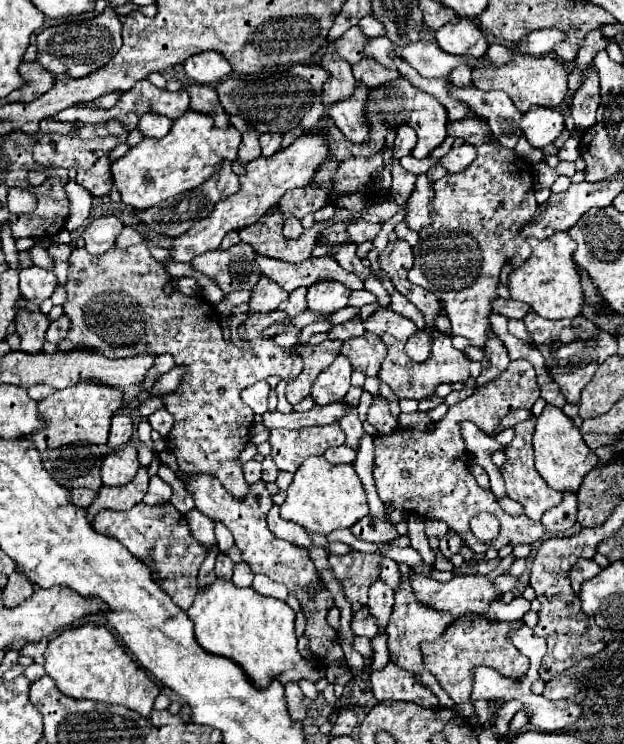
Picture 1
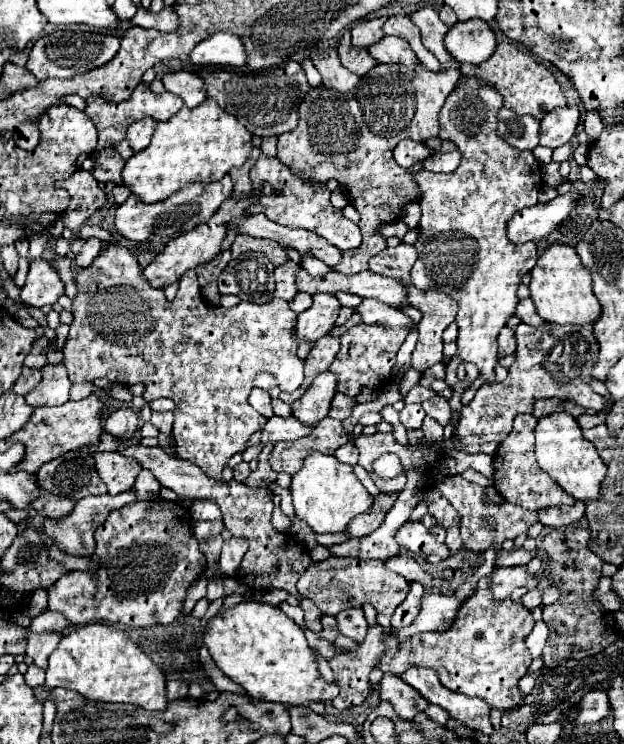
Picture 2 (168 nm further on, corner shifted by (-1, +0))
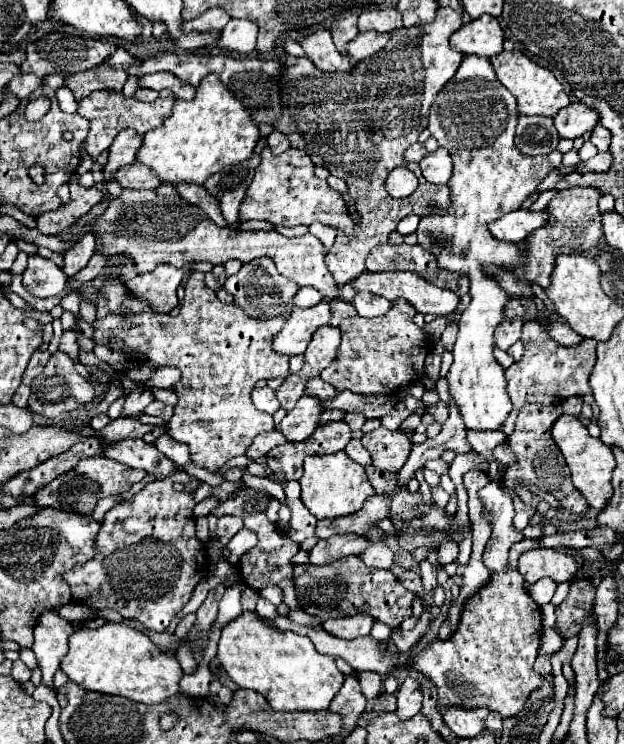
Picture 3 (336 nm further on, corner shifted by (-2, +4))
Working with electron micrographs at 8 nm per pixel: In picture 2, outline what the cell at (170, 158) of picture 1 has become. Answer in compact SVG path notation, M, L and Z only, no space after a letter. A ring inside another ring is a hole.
M208 97L202 105L198 105L194 109L182 107L170 121L156 123L152 143L144 151L134 153L126 161L122 179L124 179L124 185L134 195L142 197L144 203L158 203L158 201L164 201L166 197L170 197L172 193L176 193L178 189L182 189L186 183L210 183L210 181L222 179L232 167L238 167L248 159L252 147L254 145L252 145L250 131L244 125L240 125L236 117L230 117L230 113L218 109L218 103Z

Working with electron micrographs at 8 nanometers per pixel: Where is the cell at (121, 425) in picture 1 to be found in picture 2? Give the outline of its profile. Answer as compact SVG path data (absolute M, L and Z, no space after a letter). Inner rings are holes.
M122 407L122 409L116 409L108 415L106 423L104 423L104 429L120 439L124 437L132 437L138 429L138 415L136 411L132 411L130 407Z

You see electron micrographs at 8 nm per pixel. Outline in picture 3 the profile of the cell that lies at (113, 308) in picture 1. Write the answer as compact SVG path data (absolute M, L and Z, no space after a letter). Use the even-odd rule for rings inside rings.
M193 271L189 275L185 283L183 305L177 317L153 311L143 299L131 295L119 277L105 279L95 301L97 317L93 321L93 339L97 345L105 347L109 347L111 341L123 343L129 349L129 353L123 355L145 359L147 363L153 365L153 371L161 367L177 367L181 371L181 379L171 387L177 393L179 403L175 405L175 415L167 423L167 433L175 441L189 445L193 465L203 467L211 473L219 473L219 469L229 459L233 459L235 455L243 455L259 433L275 427L271 415L253 407L249 393L259 379L287 379L291 375L289 357L273 351L271 345L273 345L273 335L279 333L279 329L283 329L283 325L291 317L293 303L289 303L279 317L255 319L245 315L245 311L235 303L221 303L217 295L211 289L207 289L203 277L205 273L201 271Z

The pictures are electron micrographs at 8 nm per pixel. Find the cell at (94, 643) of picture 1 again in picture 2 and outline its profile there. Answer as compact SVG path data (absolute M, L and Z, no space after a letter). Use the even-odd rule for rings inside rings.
M90 623L74 627L64 635L56 651L48 659L46 671L48 687L66 687L78 691L90 701L132 703L148 711L164 711L166 701L166 675L130 637L116 627L104 623Z

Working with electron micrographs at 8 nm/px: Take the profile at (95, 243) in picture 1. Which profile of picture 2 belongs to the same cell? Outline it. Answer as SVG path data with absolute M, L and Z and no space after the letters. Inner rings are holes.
M88 239L88 241L84 243L84 247L80 249L80 253L76 253L74 263L76 263L80 269L90 267L92 261L94 261L94 257L98 257L98 253L100 253L100 243L102 243L100 239Z

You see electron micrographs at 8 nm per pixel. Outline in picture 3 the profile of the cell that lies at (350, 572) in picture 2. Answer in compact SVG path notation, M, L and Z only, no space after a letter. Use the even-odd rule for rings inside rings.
M357 555L343 557L331 565L295 565L295 591L305 613L315 617L343 617L355 613L369 613L387 623L391 629L399 627L403 617L411 615L413 593L407 591L389 569L373 569L363 565Z

